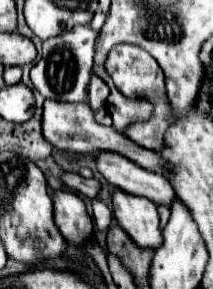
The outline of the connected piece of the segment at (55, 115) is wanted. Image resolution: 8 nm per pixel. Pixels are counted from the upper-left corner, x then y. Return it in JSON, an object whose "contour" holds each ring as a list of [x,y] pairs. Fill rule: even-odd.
{"contour":[[[46,100],[44,102],[42,132],[44,132],[44,138],[54,148],[60,148],[60,150],[66,150],[66,152],[98,152],[98,150],[108,150],[108,152],[118,152],[118,154],[126,156],[128,160],[136,162],[138,166],[142,166],[142,168],[146,168],[150,172],[160,172],[160,174],[166,172],[166,170],[162,170],[162,166],[158,166],[158,152],[140,148],[138,144],[130,142],[130,138],[126,138],[124,134],[116,132],[112,126],[98,124],[94,120],[94,110],[90,108],[88,102],[70,104],[70,102]]]}

